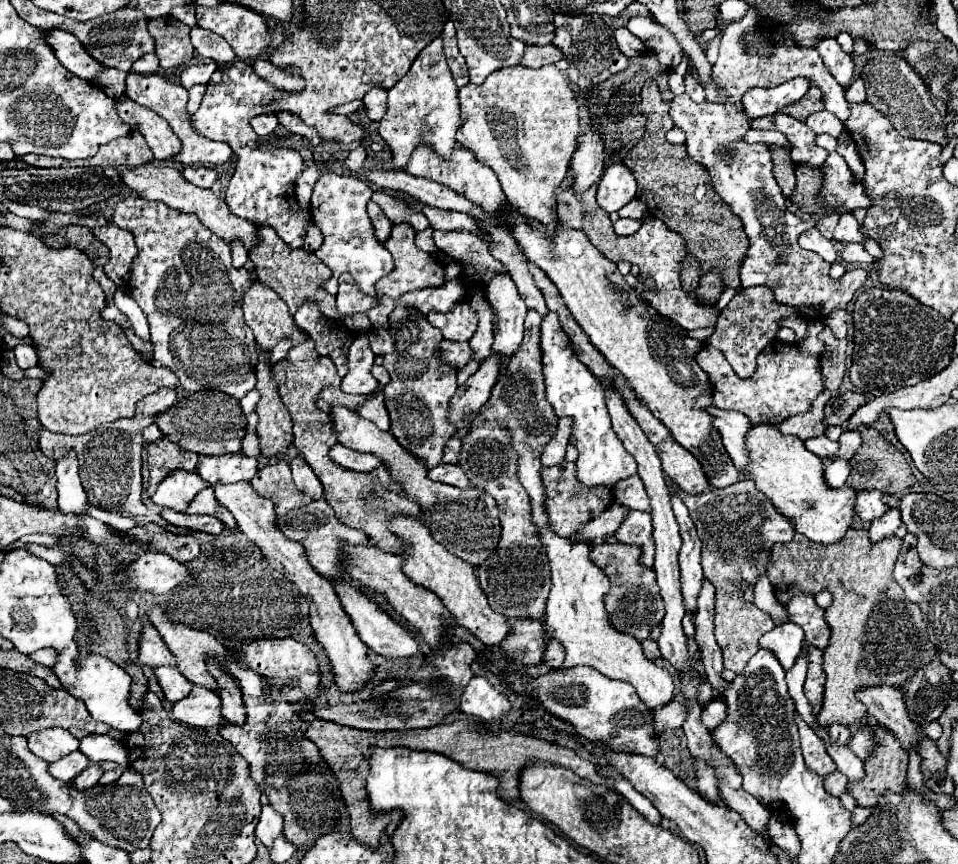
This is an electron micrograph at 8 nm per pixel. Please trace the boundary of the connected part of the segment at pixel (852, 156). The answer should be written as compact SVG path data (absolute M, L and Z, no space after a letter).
M849 141L849 145L839 145L839 147L837 147L837 153L847 161L851 173L853 173L857 179L863 179L863 177L865 177L865 165L863 165L863 161L861 161L861 157L859 157L859 153L857 153L853 141Z

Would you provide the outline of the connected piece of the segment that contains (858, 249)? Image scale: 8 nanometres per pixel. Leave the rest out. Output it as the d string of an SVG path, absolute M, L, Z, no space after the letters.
M849 243L843 253L841 253L841 259L845 259L847 263L873 263L875 259L865 251L863 243Z

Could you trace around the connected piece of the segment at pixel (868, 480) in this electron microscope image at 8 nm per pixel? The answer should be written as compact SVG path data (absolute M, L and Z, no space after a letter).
M867 427L867 429L857 429L861 435L863 435L863 445L859 447L859 451L853 455L851 459L851 475L847 477L845 485L855 489L855 491L881 491L881 493L901 493L909 487L915 485L915 477L913 477L913 471L909 467L909 463L905 461L903 453L891 445L877 429L873 427Z

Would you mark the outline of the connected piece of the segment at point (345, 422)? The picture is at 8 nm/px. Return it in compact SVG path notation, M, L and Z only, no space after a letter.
M333 407L331 417L343 445L361 453L373 453L385 461L395 481L399 481L405 487L405 493L421 505L425 527L431 531L435 541L439 541L449 553L477 567L495 551L501 539L501 523L497 503L489 493L479 489L457 489L453 485L431 481L427 477L429 469L425 467L425 463L421 463L421 459L413 459L413 455L409 455L409 451L405 451L391 433L379 431L373 423L365 421L363 417L345 407Z

